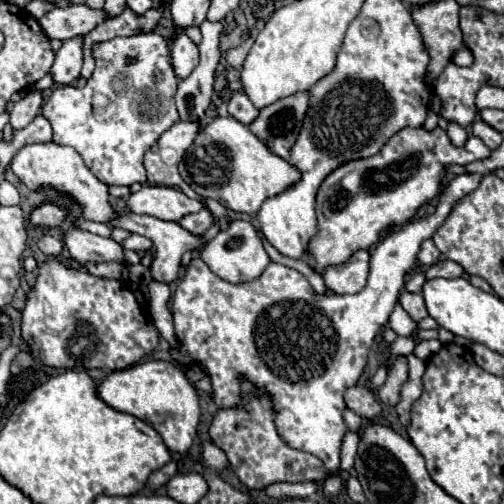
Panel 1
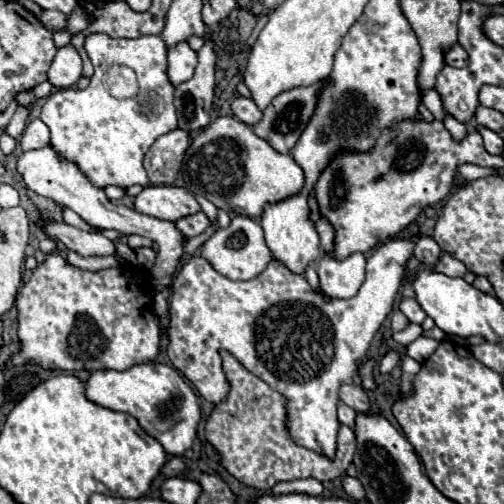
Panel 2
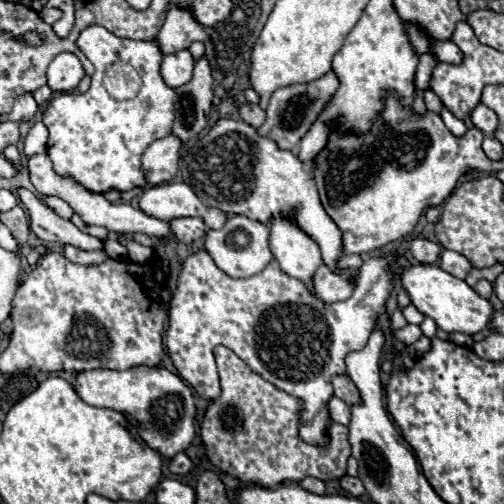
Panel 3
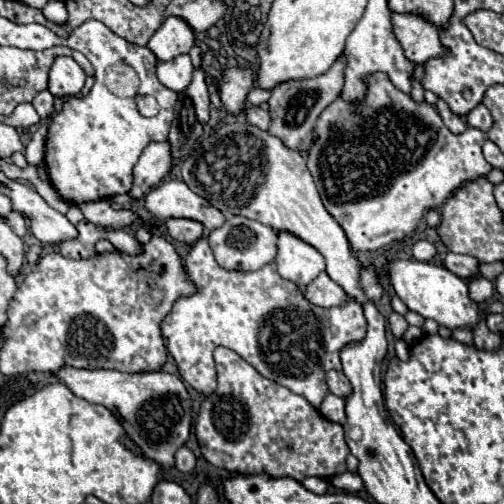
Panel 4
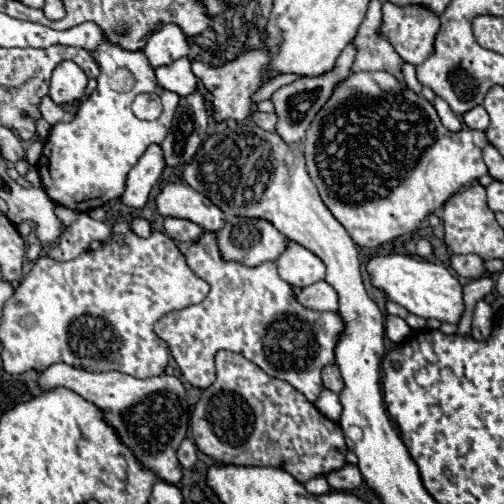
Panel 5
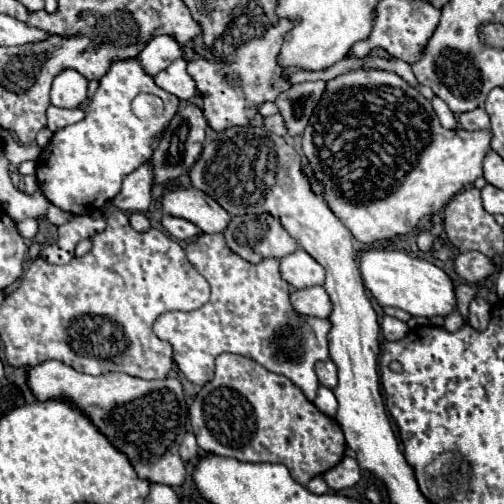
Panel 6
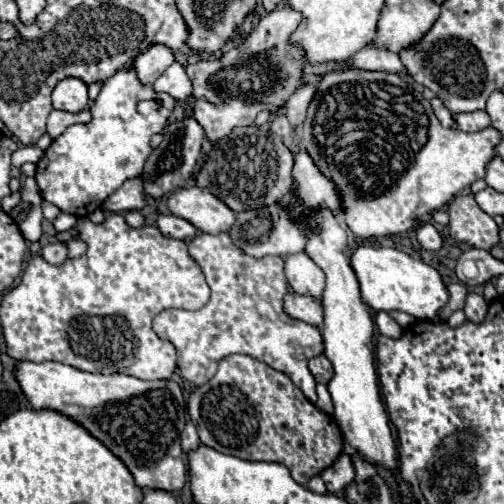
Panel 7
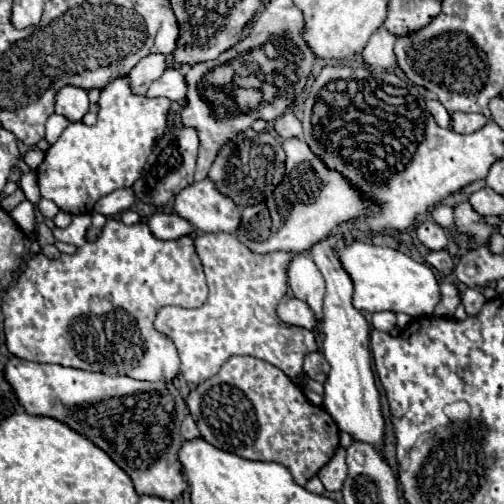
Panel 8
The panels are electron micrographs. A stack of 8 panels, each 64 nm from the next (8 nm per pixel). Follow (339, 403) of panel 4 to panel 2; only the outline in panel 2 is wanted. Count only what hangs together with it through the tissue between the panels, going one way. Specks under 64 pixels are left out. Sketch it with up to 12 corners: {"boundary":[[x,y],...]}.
{"boundary":[[338,402],[338,420],[354,426],[354,412],[344,402]]}

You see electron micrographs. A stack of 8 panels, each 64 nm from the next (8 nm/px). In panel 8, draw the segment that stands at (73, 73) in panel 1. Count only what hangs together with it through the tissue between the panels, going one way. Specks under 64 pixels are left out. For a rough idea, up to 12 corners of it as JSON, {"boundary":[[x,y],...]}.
{"boundary":[[66,86],[56,96],[56,114],[82,122],[88,94]]}

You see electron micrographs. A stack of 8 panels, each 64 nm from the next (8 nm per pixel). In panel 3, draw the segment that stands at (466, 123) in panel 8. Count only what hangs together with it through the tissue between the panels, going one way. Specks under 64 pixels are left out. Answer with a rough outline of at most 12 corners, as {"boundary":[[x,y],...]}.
{"boundary":[[478,104],[470,120],[486,136],[492,136],[498,116],[484,104]]}

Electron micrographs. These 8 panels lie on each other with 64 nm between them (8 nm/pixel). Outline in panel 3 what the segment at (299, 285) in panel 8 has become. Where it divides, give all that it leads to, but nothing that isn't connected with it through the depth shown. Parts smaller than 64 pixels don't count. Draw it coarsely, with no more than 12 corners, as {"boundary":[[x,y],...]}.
{"boundary":[[272,218],[280,270],[310,284],[324,264],[318,244],[290,218]]}

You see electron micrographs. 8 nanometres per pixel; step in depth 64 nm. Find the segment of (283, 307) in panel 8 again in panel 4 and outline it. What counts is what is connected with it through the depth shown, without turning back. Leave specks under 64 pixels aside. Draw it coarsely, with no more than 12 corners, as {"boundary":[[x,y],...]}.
{"boundary":[[322,272],[304,296],[320,308],[346,302],[344,290]]}

